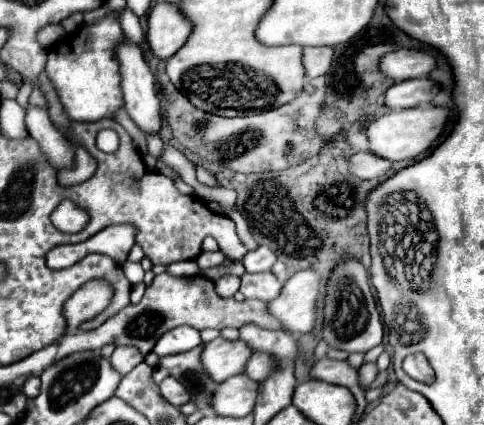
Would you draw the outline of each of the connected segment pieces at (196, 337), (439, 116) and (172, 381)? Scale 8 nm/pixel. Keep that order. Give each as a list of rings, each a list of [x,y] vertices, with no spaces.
[[[180,326],[174,328],[172,332],[166,332],[154,346],[154,354],[156,356],[170,356],[170,354],[180,354],[180,352],[188,352],[196,346],[200,346],[200,334],[194,328],[188,326]]]
[[[408,108],[408,110],[392,110],[384,116],[372,118],[366,122],[366,136],[368,136],[368,150],[376,156],[386,160],[416,160],[426,154],[432,142],[440,136],[448,118],[446,108]]]
[[[168,376],[162,384],[160,384],[160,392],[162,396],[172,404],[172,406],[182,406],[186,402],[190,402],[190,394],[184,388],[184,384],[180,384],[176,378]]]

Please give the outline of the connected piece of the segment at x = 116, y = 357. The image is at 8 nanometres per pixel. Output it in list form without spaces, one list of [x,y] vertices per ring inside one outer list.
[[[116,346],[114,354],[110,356],[112,368],[116,368],[120,374],[128,374],[142,360],[144,360],[144,354],[138,348],[130,348],[130,346]]]

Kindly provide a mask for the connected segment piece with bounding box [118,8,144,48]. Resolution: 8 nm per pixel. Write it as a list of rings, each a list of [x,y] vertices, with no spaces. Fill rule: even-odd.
[[[124,8],[120,10],[120,26],[124,30],[124,34],[134,42],[138,44],[140,48],[144,48],[144,32],[140,28],[140,22],[138,22],[138,16],[130,12],[130,8]]]

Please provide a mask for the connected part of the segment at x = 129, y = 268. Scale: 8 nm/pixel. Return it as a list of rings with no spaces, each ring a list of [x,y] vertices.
[[[126,261],[121,267],[126,278],[132,285],[143,282],[145,271],[140,263]]]

